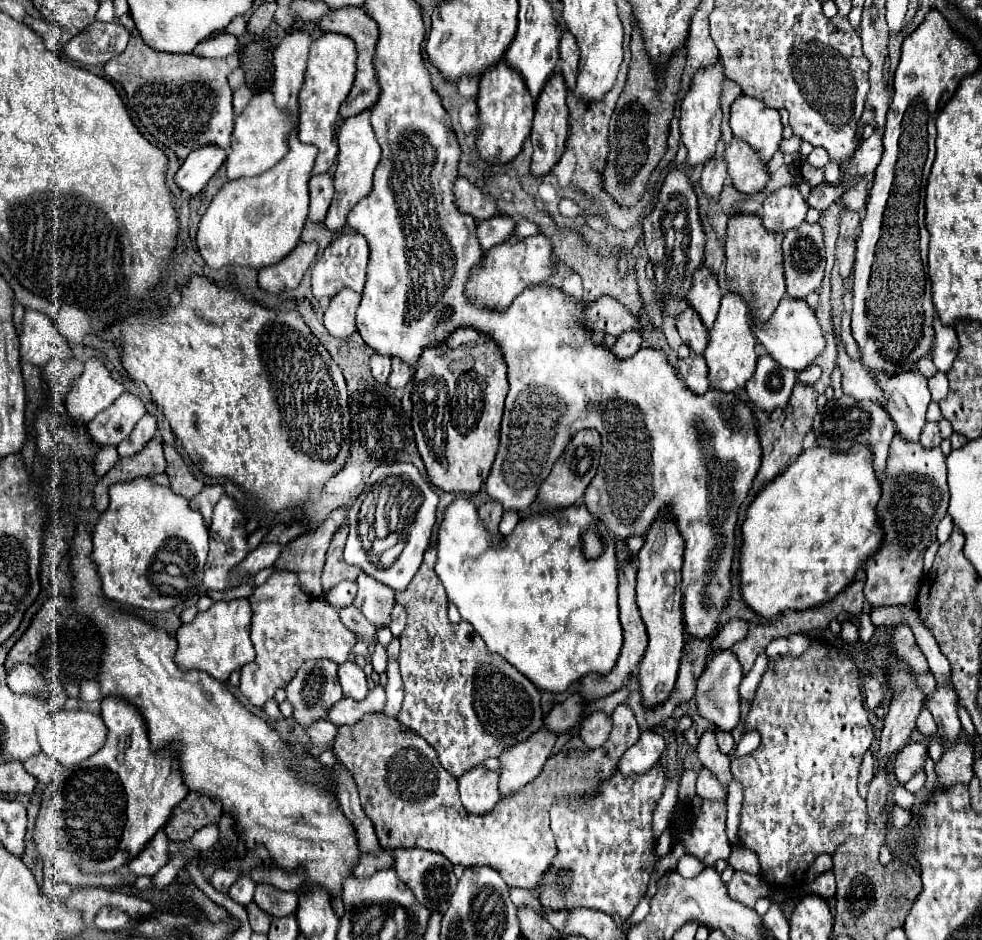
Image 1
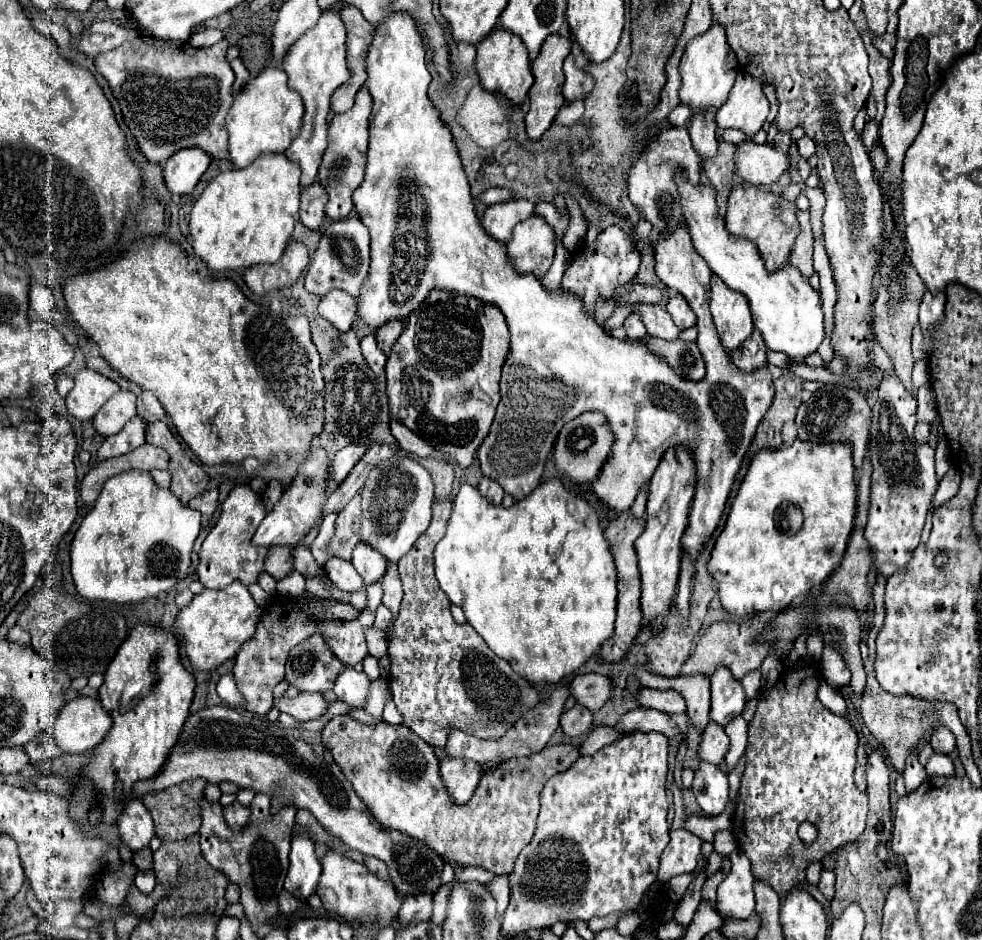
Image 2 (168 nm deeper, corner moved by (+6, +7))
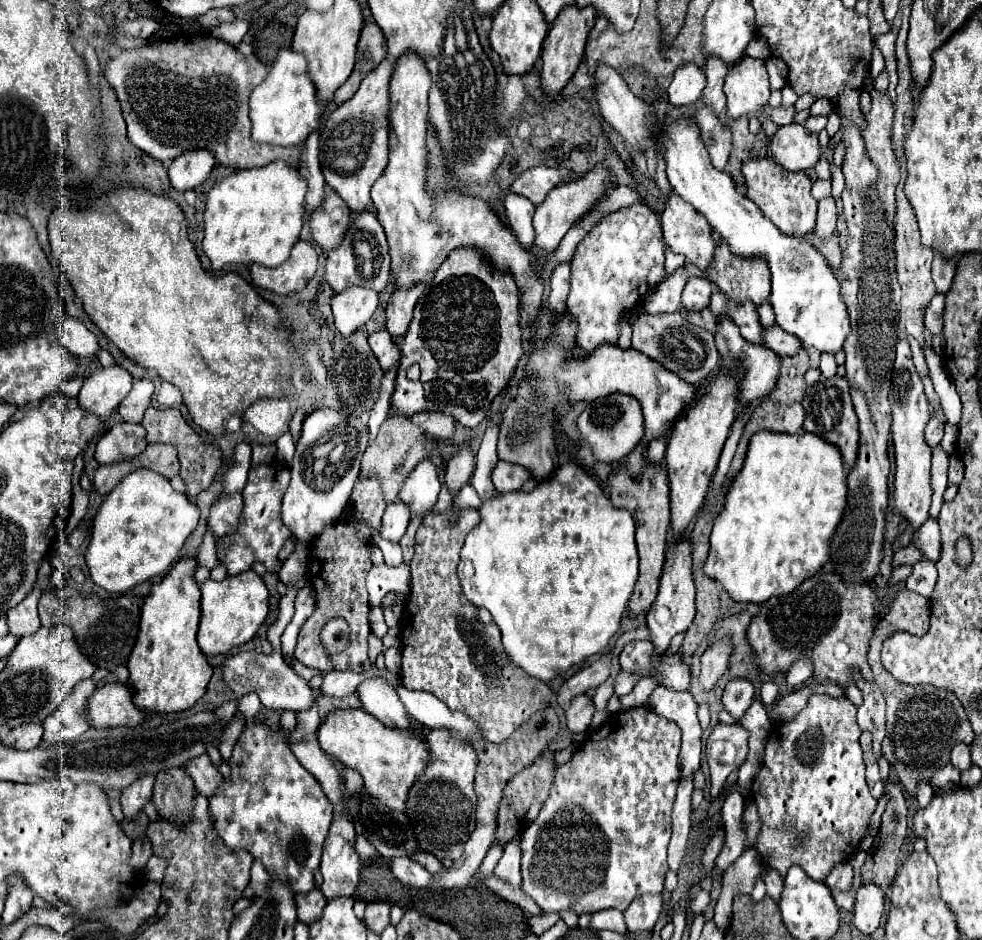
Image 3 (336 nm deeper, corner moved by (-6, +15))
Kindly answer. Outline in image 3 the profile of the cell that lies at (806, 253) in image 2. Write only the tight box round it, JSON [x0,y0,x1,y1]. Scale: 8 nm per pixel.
[815,198,837,240]

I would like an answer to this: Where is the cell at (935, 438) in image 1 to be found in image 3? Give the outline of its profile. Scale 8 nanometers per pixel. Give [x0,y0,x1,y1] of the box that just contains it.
[925,418,945,448]

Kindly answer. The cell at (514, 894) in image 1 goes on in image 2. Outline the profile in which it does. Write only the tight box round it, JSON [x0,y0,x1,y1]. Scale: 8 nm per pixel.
[487,876,510,912]

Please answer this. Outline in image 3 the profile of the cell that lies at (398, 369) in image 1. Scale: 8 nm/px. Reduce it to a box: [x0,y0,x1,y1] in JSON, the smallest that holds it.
[385,282,427,336]

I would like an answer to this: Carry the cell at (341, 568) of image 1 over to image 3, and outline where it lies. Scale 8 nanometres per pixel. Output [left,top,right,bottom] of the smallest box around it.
[361,414,431,502]

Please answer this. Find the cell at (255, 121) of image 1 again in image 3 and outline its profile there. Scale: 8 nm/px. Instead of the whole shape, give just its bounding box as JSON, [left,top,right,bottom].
[249,48,327,146]

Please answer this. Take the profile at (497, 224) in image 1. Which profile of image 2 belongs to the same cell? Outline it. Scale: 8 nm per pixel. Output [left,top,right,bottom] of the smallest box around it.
[481,200,535,242]

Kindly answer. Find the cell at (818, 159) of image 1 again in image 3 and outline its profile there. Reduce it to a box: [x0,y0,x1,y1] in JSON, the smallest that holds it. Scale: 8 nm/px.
[803,116,827,134]

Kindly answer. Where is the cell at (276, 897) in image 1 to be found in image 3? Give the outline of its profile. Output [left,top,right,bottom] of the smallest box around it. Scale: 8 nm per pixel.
[295,890,327,924]

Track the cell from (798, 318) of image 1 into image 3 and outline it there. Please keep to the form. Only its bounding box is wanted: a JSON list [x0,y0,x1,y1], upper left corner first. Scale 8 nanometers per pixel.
[647,102,851,354]

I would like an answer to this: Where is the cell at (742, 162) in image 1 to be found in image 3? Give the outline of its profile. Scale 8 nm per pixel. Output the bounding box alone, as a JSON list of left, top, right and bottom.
[769,124,823,170]

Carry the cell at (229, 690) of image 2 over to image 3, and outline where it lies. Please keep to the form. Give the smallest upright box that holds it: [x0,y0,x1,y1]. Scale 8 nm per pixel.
[209,694,333,894]

